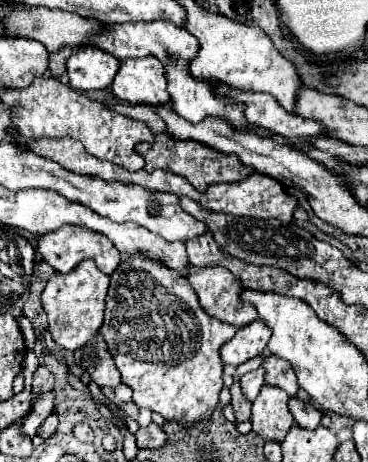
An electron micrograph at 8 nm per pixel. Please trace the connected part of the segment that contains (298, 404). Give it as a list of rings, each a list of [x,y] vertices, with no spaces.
[[[290,399],[288,403],[292,415],[294,415],[294,423],[304,427],[304,429],[314,429],[320,425],[322,413],[312,405],[312,403],[304,403],[300,399]]]

